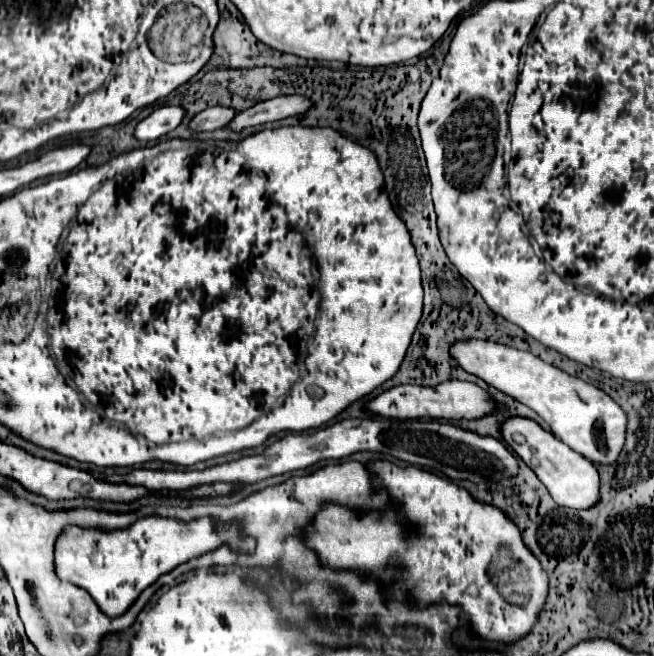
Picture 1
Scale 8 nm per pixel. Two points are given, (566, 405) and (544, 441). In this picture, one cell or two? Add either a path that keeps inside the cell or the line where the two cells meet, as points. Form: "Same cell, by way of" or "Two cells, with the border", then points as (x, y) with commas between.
Two cells, with the border (551, 431), (573, 451), (579, 452), (594, 463)

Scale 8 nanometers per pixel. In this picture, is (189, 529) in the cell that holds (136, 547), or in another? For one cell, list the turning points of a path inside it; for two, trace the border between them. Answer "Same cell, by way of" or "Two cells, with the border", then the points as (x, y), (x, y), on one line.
Same cell, by way of (133, 553), (139, 572), (147, 563)

